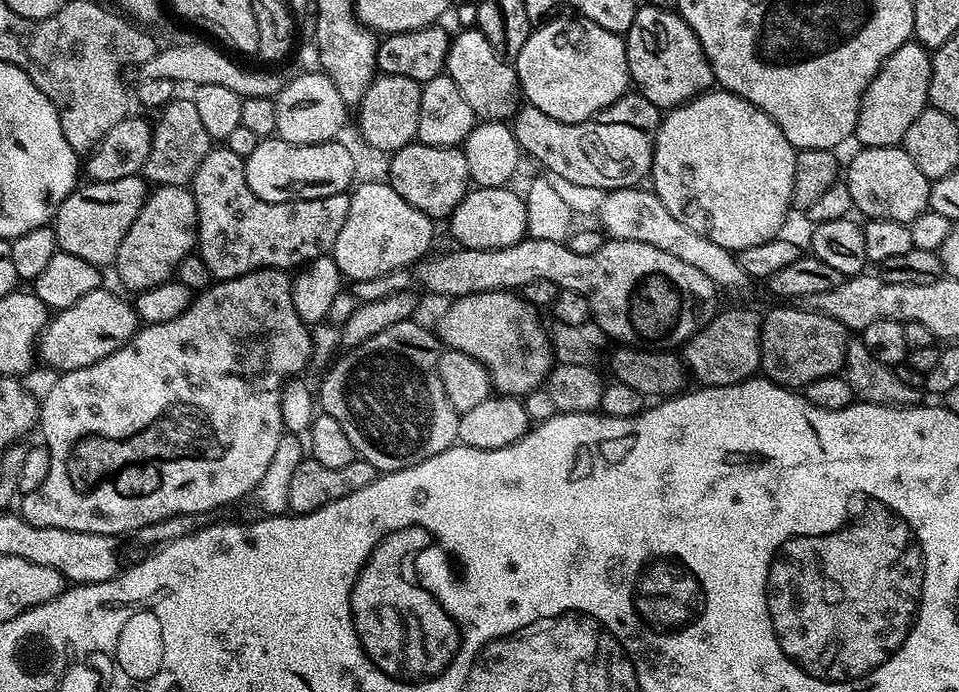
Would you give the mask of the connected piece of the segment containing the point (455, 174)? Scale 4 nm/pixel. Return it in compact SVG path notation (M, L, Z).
M413 142L397 152L391 153L388 164L387 183L392 185L410 206L422 210L422 214L431 216L433 221L451 217L453 210L462 202L470 190L466 154L463 147L447 148L446 146L426 146Z

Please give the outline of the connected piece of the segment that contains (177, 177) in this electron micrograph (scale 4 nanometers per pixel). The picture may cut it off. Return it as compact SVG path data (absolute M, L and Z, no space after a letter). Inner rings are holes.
M184 98L181 104L179 102L165 104L159 116L160 121L155 121L152 129L152 153L144 164L143 175L156 186L182 188L191 185L198 166L202 166L202 158L206 158L206 154L214 147L213 138L210 134L206 134L206 129L202 127L198 110L192 105L191 99Z

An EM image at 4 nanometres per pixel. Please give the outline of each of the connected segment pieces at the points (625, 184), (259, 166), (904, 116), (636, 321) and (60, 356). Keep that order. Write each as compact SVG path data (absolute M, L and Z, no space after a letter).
M625 94L609 108L604 108L598 114L591 116L589 120L583 120L577 124L558 122L550 118L550 114L542 114L542 110L538 110L533 104L525 103L517 111L510 127L516 136L516 141L520 144L521 153L525 156L533 156L545 173L553 172L569 182L574 182L575 185L611 190L635 188L643 181L640 180L643 176L645 179L651 173L652 155L661 119L661 109L652 105L645 96Z
M279 138L261 139L258 150L245 159L246 182L268 204L290 204L348 192L357 179L356 160L351 150L340 143L291 144Z
M915 42L898 46L898 50L894 50L894 54L890 54L886 58L886 62L878 70L878 74L874 74L874 78L862 94L856 119L855 139L860 139L859 143L866 148L895 148L903 145L906 130L910 128L914 118L918 118L918 114L922 114L925 108L929 107L928 87L931 77L932 52L929 49L923 48L921 44Z
M525 238L517 242L514 246L506 246L505 248L460 248L456 252L448 252L445 256L433 255L431 258L425 259L423 262L415 265L416 280L428 292L433 292L436 296L448 296L447 298L455 298L457 296L469 296L475 292L502 292L505 290L523 290L530 282L538 282L538 278L550 278L550 282L554 282L561 290L569 288L578 294L582 294L582 298L586 298L586 302L590 302L590 310L592 311L591 319L604 331L605 337L612 336L624 346L639 346L642 348L650 348L653 350L676 350L688 343L701 328L708 325L714 313L717 311L716 295L718 289L712 283L710 278L706 278L706 274L702 274L702 270L698 270L694 266L690 266L690 262L682 262L682 258L674 258L674 254L666 254L666 250L658 250L654 246L646 246L642 242L630 242L629 240L613 240L609 239L602 246L602 250L598 250L594 254L574 254L574 250L568 248L567 243L559 240L533 240Z
M101 286L90 290L86 298L78 298L74 306L61 308L49 319L48 325L40 334L38 356L52 368L60 368L61 373L78 370L86 366L94 366L94 362L102 362L119 348L124 348L132 341L138 331L138 317L135 307L128 304L120 296L107 292Z

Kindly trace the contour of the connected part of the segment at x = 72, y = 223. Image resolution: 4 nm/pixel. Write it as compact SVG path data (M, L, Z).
M140 174L119 177L117 181L86 184L84 189L73 190L56 209L56 246L59 251L74 254L74 258L82 258L91 264L111 265L122 246L122 238L126 238L126 230L134 226L134 218L138 218L144 201L148 199L150 188Z

